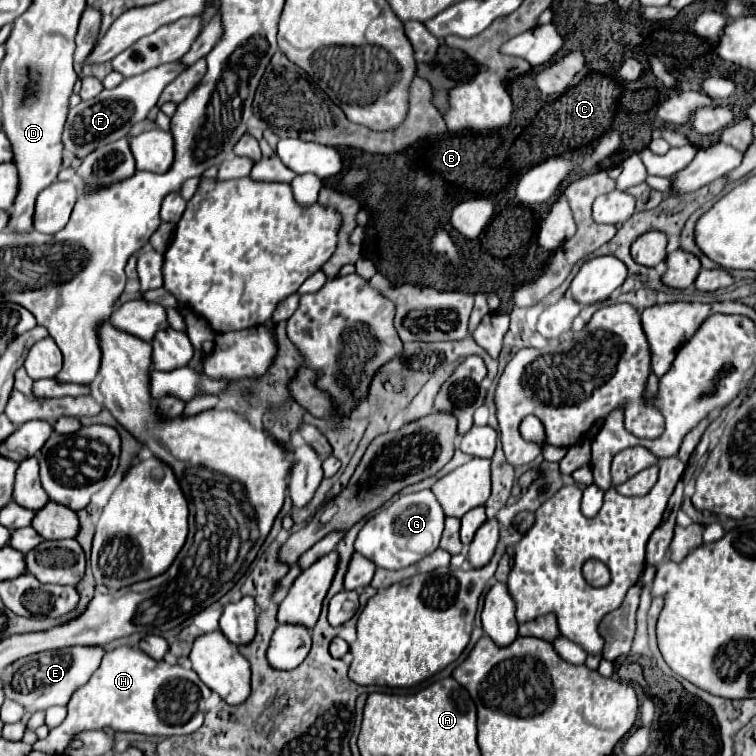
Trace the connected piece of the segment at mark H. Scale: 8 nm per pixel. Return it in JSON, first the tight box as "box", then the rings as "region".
{"box":[33,647,211,755],"region":[[[117,647],[103,655],[99,669],[91,679],[75,691],[67,709],[65,721],[51,729],[41,741],[35,741],[33,749],[51,755],[61,755],[69,745],[71,735],[85,729],[113,729],[113,731],[133,731],[143,735],[187,735],[203,725],[205,703],[211,697],[211,689],[203,685],[195,671],[181,665],[169,665],[165,661],[155,661],[141,649]]]}

